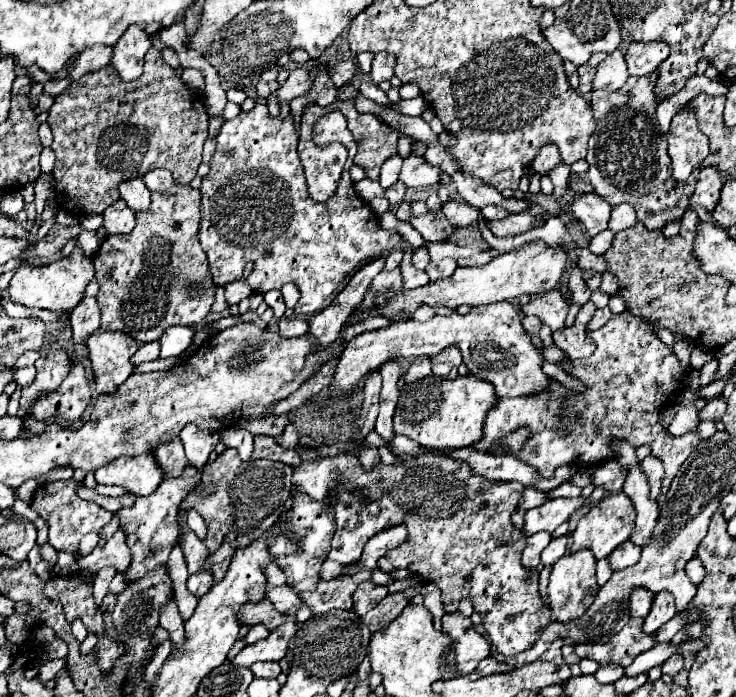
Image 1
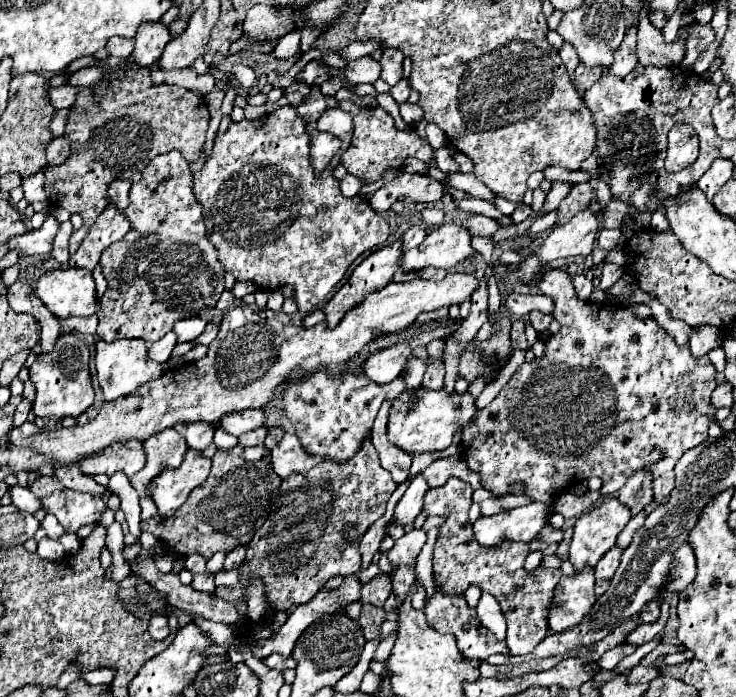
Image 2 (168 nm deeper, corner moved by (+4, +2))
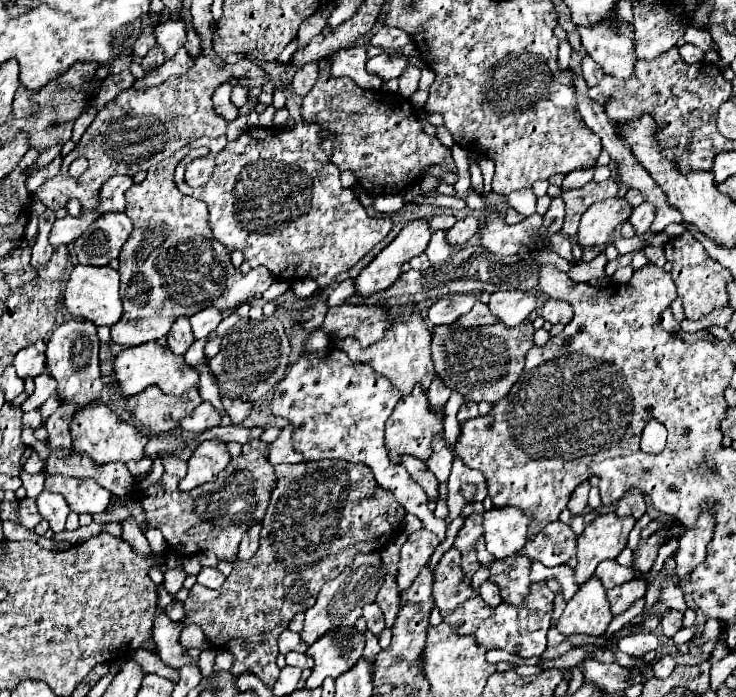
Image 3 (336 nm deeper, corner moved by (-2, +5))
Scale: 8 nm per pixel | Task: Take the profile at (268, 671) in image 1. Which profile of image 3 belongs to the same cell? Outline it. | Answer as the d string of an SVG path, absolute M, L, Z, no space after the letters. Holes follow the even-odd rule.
M292 651L292 653L286 655L286 665L300 667L300 669L312 669L314 659L308 657L308 655L304 655L304 653L296 653L296 651Z

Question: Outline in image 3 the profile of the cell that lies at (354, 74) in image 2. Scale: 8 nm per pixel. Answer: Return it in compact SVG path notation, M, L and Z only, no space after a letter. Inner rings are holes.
M382 53L382 55L376 55L376 57L372 57L368 61L368 71L370 73L376 73L380 79L388 81L388 79L400 77L406 71L408 65L410 63L404 57L392 57L392 55Z

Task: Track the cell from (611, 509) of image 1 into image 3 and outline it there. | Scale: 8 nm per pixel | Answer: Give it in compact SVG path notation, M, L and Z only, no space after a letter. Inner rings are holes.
M606 513L586 525L578 537L576 585L584 585L594 575L600 561L616 559L622 553L634 523L636 519L618 519L614 513Z

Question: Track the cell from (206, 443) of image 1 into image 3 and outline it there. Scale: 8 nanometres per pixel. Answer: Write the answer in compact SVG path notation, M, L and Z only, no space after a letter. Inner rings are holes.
M208 401L200 403L200 407L196 407L190 415L186 415L180 421L180 427L184 431L192 431L192 433L202 433L216 425L220 425L220 413Z

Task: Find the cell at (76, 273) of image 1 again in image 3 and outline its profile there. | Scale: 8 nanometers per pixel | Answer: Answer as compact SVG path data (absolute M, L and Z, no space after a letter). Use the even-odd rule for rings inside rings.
M76 265L66 283L64 305L72 317L92 321L92 323L96 323L96 327L100 327L100 325L112 327L122 317L122 301L118 295L118 283L120 283L118 271L114 271L112 267Z

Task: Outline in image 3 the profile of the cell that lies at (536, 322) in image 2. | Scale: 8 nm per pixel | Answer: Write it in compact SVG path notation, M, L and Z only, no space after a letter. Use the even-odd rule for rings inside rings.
M550 299L544 309L542 309L542 317L550 323L562 323L568 325L570 319L574 317L574 311L570 307L570 303L566 301L558 301L558 299Z

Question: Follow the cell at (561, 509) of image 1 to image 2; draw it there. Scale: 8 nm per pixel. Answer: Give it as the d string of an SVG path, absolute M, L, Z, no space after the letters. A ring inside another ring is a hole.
M532 502L514 510L502 510L500 514L478 518L474 522L474 534L484 546L498 546L504 538L530 542L548 524L548 514L548 506L542 506L542 502Z

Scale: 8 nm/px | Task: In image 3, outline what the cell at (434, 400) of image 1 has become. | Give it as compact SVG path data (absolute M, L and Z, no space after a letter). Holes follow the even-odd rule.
M414 385L414 391L408 397L402 397L398 401L394 413L386 421L386 447L388 447L390 461L398 465L404 455L412 455L412 457L426 461L430 457L430 443L434 435L442 433L442 429L444 429L444 415L430 413L426 393L422 391L420 385Z

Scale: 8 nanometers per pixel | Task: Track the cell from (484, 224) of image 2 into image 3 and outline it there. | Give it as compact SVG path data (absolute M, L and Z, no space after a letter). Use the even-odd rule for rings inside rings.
M470 215L446 231L446 243L452 247L456 247L456 245L460 247L460 245L468 243L478 233L478 229L480 229L480 221Z

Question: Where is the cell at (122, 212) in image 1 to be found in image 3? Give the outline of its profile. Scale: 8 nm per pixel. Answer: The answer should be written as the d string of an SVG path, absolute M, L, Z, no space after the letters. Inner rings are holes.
M126 213L100 215L80 237L74 241L76 257L82 265L102 267L118 257L122 245L132 233L132 221Z

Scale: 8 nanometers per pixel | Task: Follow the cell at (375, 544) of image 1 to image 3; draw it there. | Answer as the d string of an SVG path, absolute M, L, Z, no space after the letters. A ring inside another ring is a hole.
M436 435L432 441L432 449L434 451L432 451L430 459L426 461L426 465L438 477L438 481L446 481L450 475L450 469L452 469L452 461L454 461L452 447L448 445L444 435Z

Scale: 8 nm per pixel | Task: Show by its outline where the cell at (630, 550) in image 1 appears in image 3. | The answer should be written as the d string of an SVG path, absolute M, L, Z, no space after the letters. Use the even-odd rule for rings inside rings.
M602 561L596 567L596 573L594 575L602 581L604 589L612 589L612 587L622 585L626 581L632 581L634 579L634 569L632 567L630 569L628 567L622 567L616 561Z

